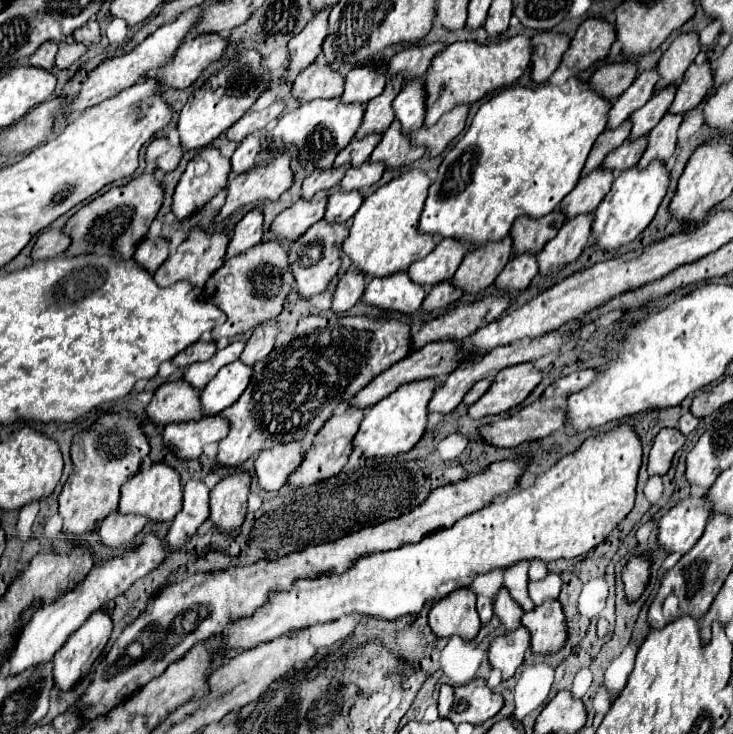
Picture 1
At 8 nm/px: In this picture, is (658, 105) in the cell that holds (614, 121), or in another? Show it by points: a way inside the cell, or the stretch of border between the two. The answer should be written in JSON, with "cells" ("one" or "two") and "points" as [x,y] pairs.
{"cells":"two","points":[[630,119],[631,114],[634,114],[639,108],[647,104],[656,90]]}

